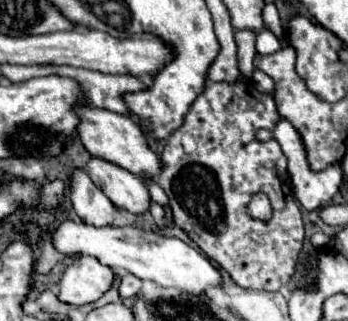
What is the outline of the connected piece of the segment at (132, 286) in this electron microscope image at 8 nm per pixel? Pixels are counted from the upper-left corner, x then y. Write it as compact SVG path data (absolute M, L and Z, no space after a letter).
M125 273L121 277L121 285L119 285L119 295L125 299L125 297L135 297L139 291L141 291L141 279L139 277L133 277L131 273Z

